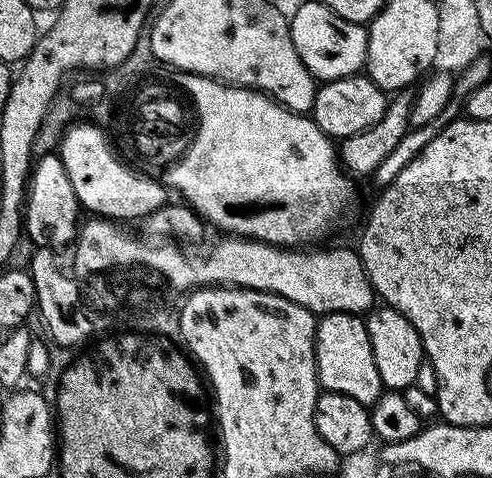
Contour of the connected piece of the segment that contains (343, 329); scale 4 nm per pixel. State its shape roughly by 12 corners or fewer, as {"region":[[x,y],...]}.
{"region":[[365,320],[317,321],[317,383],[366,406],[383,385]]}

